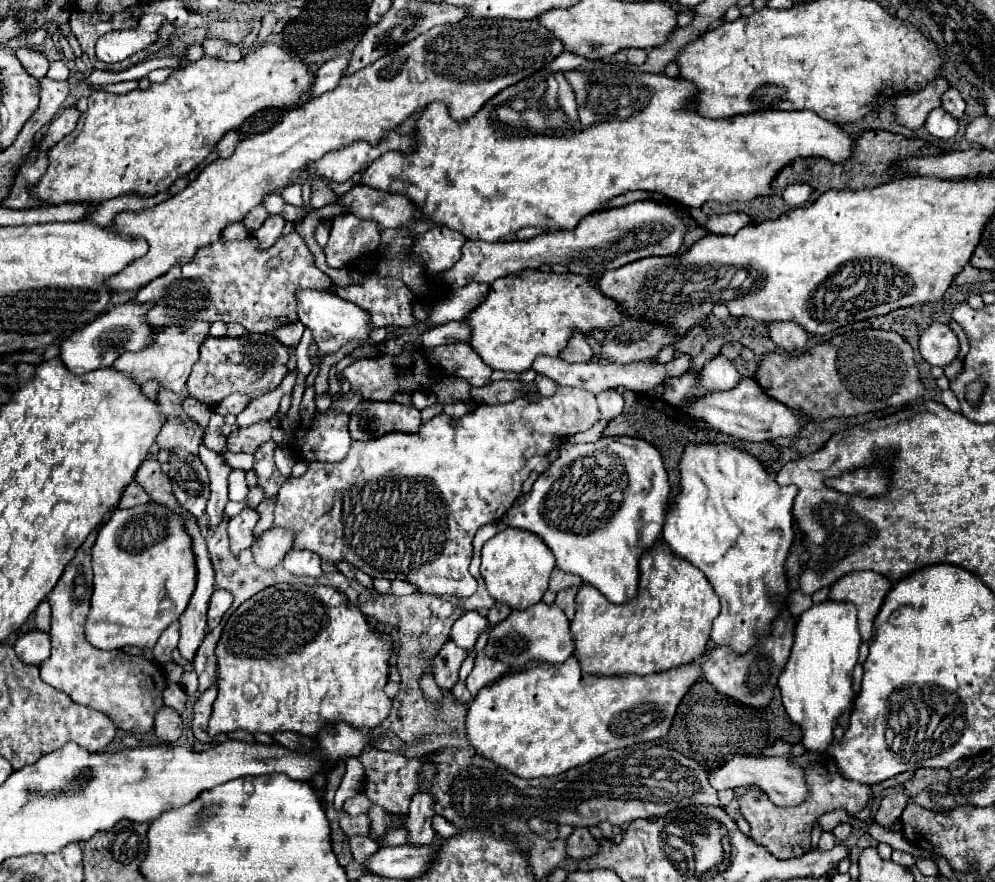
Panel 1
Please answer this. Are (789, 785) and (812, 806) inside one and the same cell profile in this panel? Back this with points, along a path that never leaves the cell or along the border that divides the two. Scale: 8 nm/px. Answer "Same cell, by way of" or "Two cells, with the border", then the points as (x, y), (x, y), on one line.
Two cells, with the border (762, 790), (779, 807), (792, 807), (800, 805), (805, 801), (808, 795), (808, 781), (805, 779), (803, 770), (800, 767), (795, 767), (787, 758)

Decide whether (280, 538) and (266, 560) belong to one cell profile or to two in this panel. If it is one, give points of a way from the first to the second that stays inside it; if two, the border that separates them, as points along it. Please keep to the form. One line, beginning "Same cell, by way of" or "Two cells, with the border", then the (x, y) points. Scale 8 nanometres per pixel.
Same cell, by way of (268, 547)

